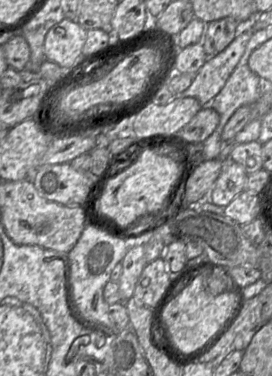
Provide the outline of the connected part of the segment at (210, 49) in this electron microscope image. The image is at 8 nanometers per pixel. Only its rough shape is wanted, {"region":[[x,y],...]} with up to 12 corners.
{"region":[[231,17],[205,23],[202,45],[208,58],[234,40]]}

